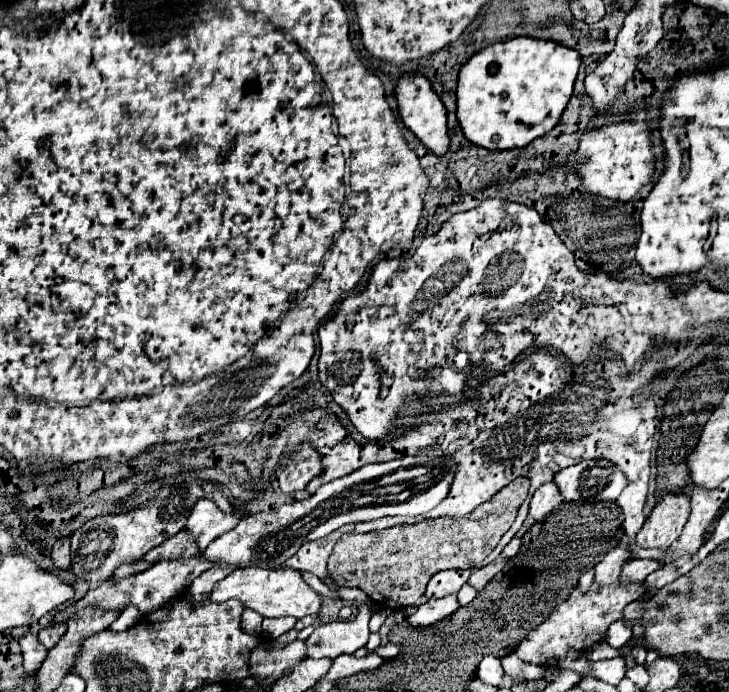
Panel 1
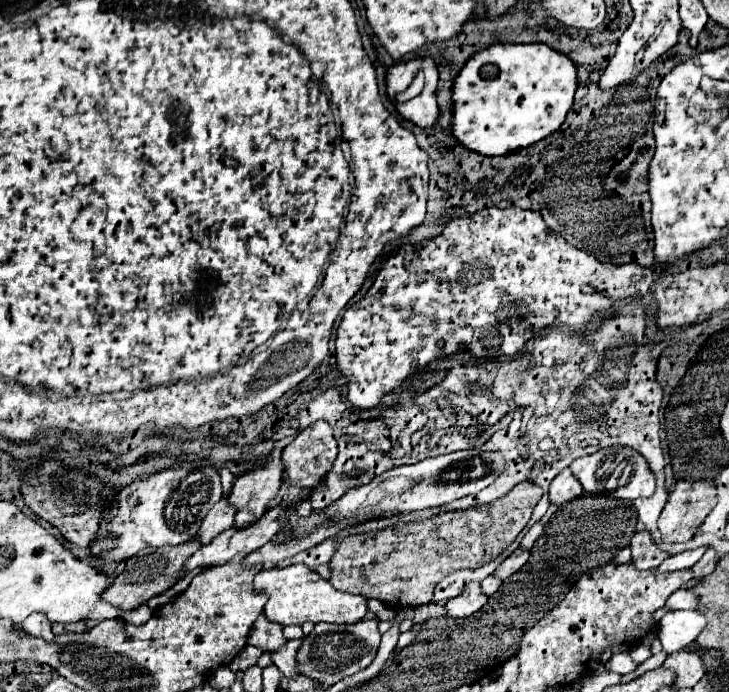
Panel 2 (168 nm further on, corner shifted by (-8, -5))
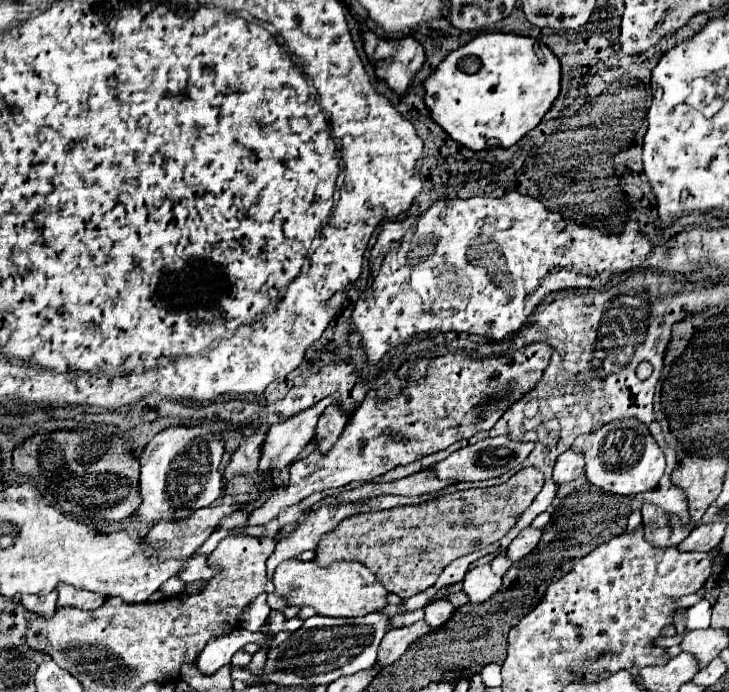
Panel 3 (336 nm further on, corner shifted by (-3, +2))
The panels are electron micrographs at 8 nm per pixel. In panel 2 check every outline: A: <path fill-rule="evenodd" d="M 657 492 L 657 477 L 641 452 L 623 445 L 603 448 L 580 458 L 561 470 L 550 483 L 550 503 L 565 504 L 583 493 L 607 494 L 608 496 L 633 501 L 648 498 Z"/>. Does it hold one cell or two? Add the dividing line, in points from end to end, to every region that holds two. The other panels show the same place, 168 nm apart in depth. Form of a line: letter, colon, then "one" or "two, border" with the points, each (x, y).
A: two, border (569, 466), (569, 469), (577, 477), (585, 492)

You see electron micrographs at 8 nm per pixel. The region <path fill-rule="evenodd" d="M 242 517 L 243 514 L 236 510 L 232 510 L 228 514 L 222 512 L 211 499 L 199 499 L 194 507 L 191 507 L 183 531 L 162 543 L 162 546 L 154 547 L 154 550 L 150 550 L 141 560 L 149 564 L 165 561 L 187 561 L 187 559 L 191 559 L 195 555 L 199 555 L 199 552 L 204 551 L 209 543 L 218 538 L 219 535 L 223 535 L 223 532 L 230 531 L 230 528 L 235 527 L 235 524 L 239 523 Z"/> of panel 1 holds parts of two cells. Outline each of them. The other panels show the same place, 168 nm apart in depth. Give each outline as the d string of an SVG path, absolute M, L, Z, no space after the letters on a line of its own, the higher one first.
M199 499L194 507L191 507L183 532L194 539L195 546L198 546L201 552L213 539L235 527L242 517L243 514L236 510L228 514L222 512L211 499Z
M180 531L173 538L162 543L162 546L154 547L154 550L150 550L141 560L149 564L165 561L187 561L195 555L199 555L199 550L198 546L195 546L194 539Z

